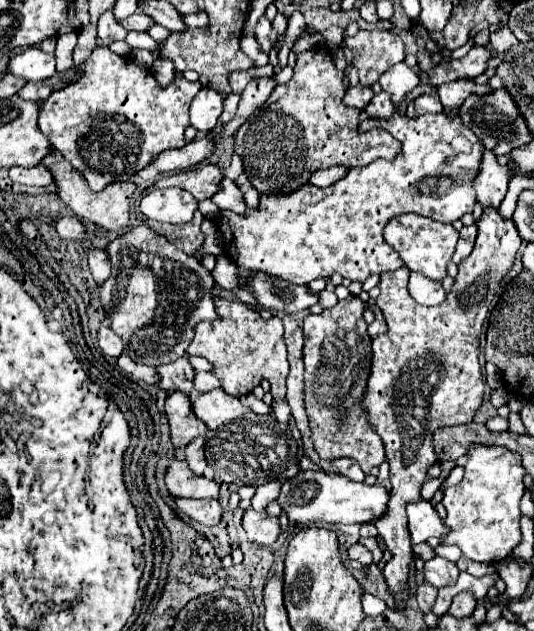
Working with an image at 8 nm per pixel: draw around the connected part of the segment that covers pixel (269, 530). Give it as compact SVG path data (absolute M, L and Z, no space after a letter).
M249 509L243 517L243 529L249 535L249 541L257 543L257 545L273 545L277 541L277 537L281 535L281 527L279 527L279 519L277 517L269 517L265 511L257 513L253 509Z

